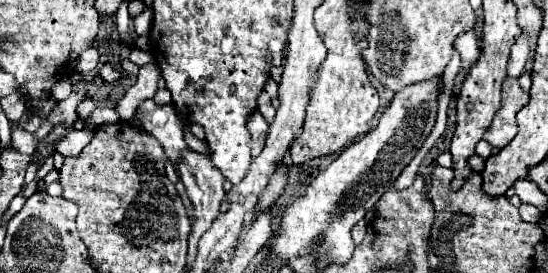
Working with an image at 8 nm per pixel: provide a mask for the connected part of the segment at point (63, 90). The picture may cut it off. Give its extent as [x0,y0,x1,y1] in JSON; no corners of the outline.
[52,79,72,101]

